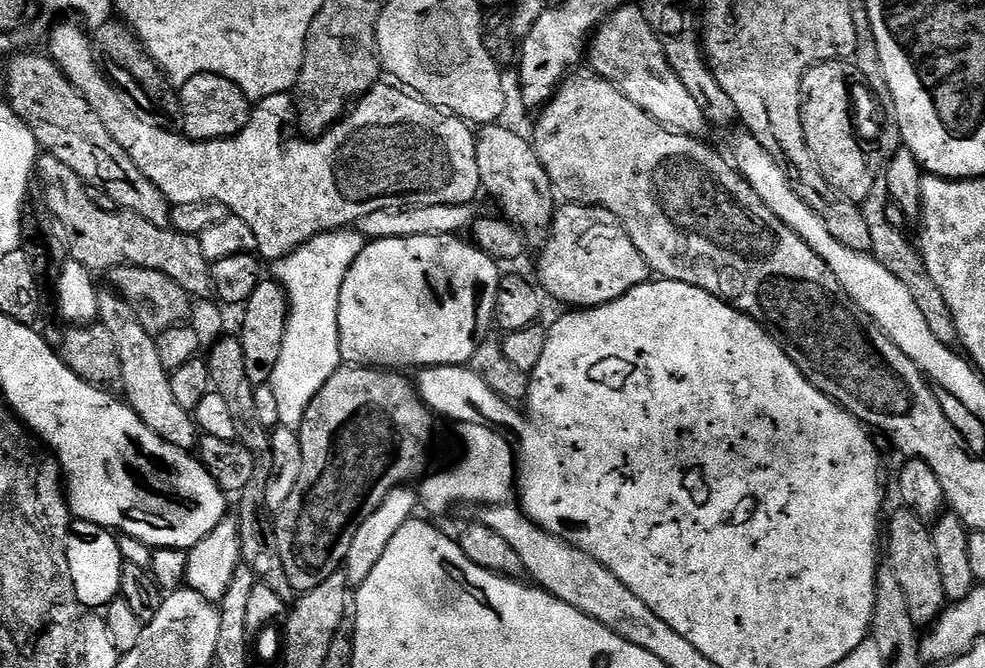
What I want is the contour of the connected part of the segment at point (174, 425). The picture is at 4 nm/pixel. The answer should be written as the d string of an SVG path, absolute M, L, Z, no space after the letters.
M101 291L98 304L99 323L111 331L115 346L119 350L119 362L122 363L120 384L122 389L124 388L125 401L146 422L146 426L154 430L164 441L170 442L175 448L193 449L198 442L195 419L175 401L169 382L170 374L167 368L162 366L155 337L144 329L142 322L138 322L138 314L130 310L130 302L116 295L115 291Z

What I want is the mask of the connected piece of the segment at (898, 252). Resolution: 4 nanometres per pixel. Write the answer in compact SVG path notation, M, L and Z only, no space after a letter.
M878 182L873 190L870 190L870 196L864 200L862 205L863 216L869 224L871 236L871 255L876 261L880 262L890 274L902 282L906 290L913 295L914 302L917 303L918 310L925 315L926 322L929 323L930 330L934 333L934 338L938 342L952 346L960 339L956 323L953 320L953 314L942 298L942 292L930 278L925 270L923 255L920 250L906 238L904 232L894 230L890 222L886 219L886 206L891 203L889 191L883 182Z

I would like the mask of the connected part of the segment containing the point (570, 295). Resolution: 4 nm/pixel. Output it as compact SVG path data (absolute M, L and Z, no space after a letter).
M556 214L552 219L551 231L543 241L540 252L540 280L538 284L545 293L564 304L573 304L576 310L597 308L611 300L622 298L632 288L647 284L650 269L647 262L638 254L634 242L623 231L604 233L604 228L596 224L592 228L592 248L584 248L576 235L584 236L588 232L588 220L584 216L568 216L563 220Z

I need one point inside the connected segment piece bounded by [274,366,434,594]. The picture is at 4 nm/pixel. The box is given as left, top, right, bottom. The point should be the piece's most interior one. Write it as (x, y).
(367, 432)

